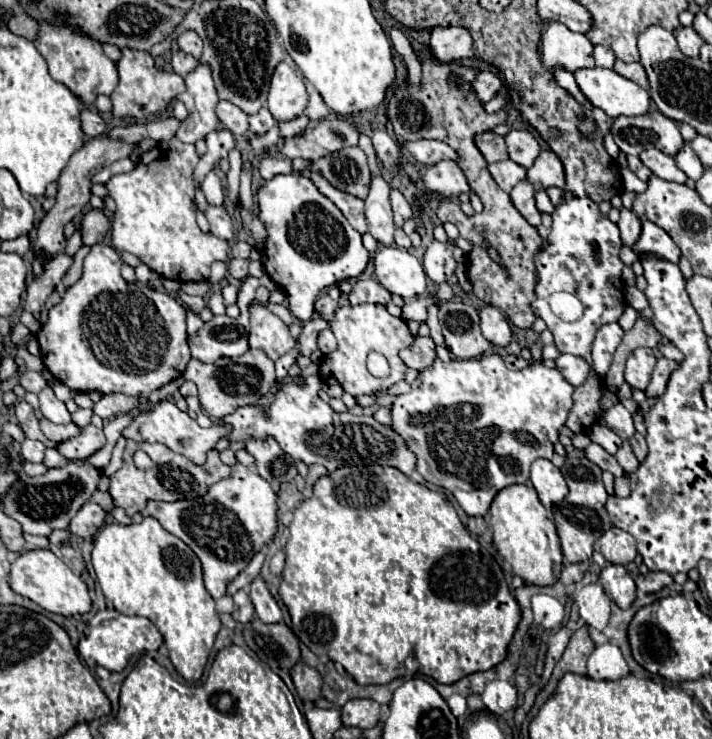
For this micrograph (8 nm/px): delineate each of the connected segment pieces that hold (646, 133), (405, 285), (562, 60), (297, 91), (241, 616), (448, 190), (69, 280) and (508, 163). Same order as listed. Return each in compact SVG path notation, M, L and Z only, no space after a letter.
M649 110L639 116L619 116L613 120L611 134L615 144L625 154L641 154L647 148L657 148L669 156L675 156L683 146L677 122L663 116L657 110Z
M379 248L375 254L375 276L391 294L403 298L425 294L425 272L421 262L405 248Z
M551 22L541 36L541 52L543 64L553 70L555 66L563 66L569 72L579 68L595 66L593 60L593 44L585 34L571 32L561 22Z
M279 62L269 84L267 108L271 110L275 120L285 122L303 114L305 106L307 90L303 78L287 62Z
M239 590L239 592L233 594L233 602L235 602L233 618L241 624L247 624L255 616L255 608L253 608L253 602L251 602L249 594L245 590Z
M441 160L429 166L423 180L425 180L427 190L437 192L443 198L455 198L461 192L469 192L467 176L463 174L461 166L453 160Z
M81 246L79 248L79 252L75 254L75 262L73 262L73 266L67 270L67 274L63 276L63 284L65 286L71 286L71 284L75 284L79 278L81 278L81 272L83 272L83 258L89 254L89 246Z
M503 160L503 162L489 164L489 174L499 184L501 190L511 192L513 186L517 186L525 178L527 170L523 166L519 166L519 164L515 164L513 160Z

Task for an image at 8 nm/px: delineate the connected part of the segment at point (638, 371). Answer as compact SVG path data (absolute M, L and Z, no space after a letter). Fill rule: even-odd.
M637 348L627 358L625 368L625 382L635 390L645 390L651 382L651 374L655 368L657 358L653 356L651 348Z

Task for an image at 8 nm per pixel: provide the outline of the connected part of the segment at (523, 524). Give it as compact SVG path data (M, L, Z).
M513 484L493 498L485 520L493 534L493 544L499 554L513 566L513 572L527 584L547 586L561 574L561 546L555 530L553 512L547 510L531 484Z

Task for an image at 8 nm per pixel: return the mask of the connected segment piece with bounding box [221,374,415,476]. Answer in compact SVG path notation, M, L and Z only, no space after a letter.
M287 374L277 388L271 404L267 408L263 406L241 406L233 414L227 414L221 418L221 424L231 426L229 434L225 436L229 442L243 442L249 440L265 440L275 438L277 444L285 454L289 454L293 460L303 460L307 466L321 464L329 472L341 468L341 466L369 466L369 464L381 464L381 466L393 466L399 468L403 474L411 476L415 470L415 456L407 450L405 442L391 430L389 426L381 426L373 416L359 416L351 422L351 418L337 414L327 402L319 398L319 386L321 380L317 376L307 376L303 382L299 382L295 376Z

